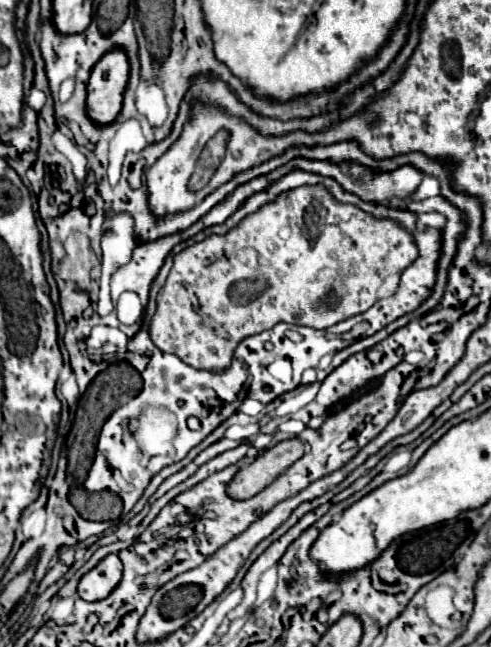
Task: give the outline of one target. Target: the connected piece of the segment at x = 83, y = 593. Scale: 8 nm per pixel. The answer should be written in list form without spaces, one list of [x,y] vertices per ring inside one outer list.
[[[117,554],[105,556],[93,570],[89,570],[81,580],[79,580],[79,596],[87,602],[97,602],[103,600],[111,594],[111,590],[119,584],[123,572],[123,564]]]

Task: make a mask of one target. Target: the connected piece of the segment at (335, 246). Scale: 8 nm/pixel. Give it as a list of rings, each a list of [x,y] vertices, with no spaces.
[[[303,186],[289,194],[279,196],[279,200],[275,200],[271,204],[265,204],[257,214],[251,214],[249,218],[245,218],[245,222],[241,222],[241,226],[237,226],[237,230],[231,230],[231,234],[227,234],[227,236],[213,234],[207,240],[203,240],[195,246],[189,246],[181,254],[177,254],[171,274],[169,274],[169,282],[163,286],[163,290],[157,296],[157,312],[151,320],[151,338],[159,350],[179,356],[183,362],[187,362],[193,368],[215,370],[215,372],[225,370],[225,366],[229,366],[229,362],[233,358],[237,344],[243,338],[259,334],[263,330],[269,330],[277,322],[291,322],[291,324],[301,324],[301,326],[311,326],[311,328],[321,330],[321,328],[329,328],[337,322],[343,322],[355,314],[369,310],[377,302],[377,290],[379,290],[383,278],[387,278],[389,274],[399,274],[413,262],[413,258],[417,258],[417,248],[413,244],[413,236],[409,232],[405,232],[403,228],[399,228],[395,222],[375,220],[373,216],[361,212],[355,206],[339,204],[333,200],[333,196],[323,186]]]

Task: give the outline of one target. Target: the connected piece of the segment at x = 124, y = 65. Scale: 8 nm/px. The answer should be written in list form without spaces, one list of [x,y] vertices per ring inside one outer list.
[[[111,50],[93,66],[87,82],[87,114],[93,124],[109,126],[115,122],[127,80],[129,62],[123,50]]]

